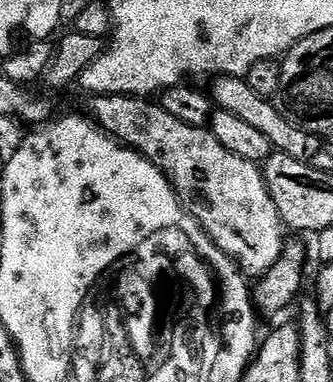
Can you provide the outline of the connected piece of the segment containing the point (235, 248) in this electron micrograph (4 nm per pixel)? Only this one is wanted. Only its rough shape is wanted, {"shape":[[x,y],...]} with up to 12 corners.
{"shape":[[138,96],[94,123],[153,161],[249,278],[285,225],[260,165]]}

